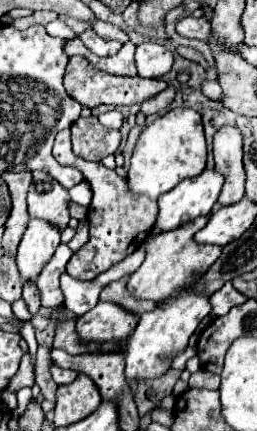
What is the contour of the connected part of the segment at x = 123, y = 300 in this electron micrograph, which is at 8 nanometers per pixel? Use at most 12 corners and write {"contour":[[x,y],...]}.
{"contour":[[127,278],[105,286],[99,298],[141,316],[159,306],[135,300],[125,288]]}

